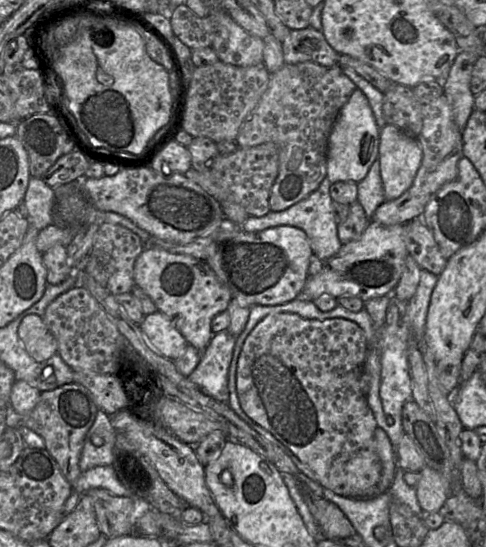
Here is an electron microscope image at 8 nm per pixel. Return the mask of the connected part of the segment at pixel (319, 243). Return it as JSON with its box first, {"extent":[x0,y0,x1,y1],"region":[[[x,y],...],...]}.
{"extent":[241,178,343,261],"region":[[[325,178],[317,190],[288,209],[279,212],[270,211],[261,217],[249,216],[241,227],[246,232],[259,232],[276,226],[297,227],[306,233],[313,253],[320,260],[326,261],[336,255],[343,245],[338,238],[338,224],[333,214],[333,200],[329,191],[331,185],[329,179]]]}

